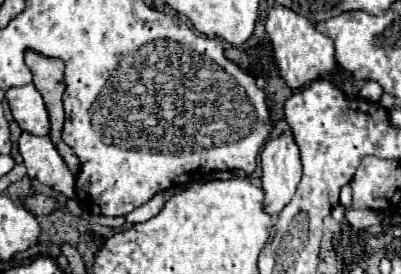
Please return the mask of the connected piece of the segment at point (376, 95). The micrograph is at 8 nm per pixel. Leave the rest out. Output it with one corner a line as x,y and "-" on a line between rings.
365,81
365,85
361,87
359,95
361,95
363,99
371,101
371,103
377,103
377,101
381,99
381,95
383,95
383,87
381,87
377,81

